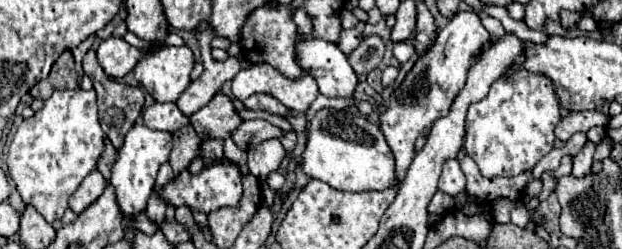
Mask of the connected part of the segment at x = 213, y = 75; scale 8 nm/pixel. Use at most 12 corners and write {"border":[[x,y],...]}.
{"border":[[196,31],[204,71],[176,101],[190,117],[234,79],[240,61],[210,55],[212,31]]}

